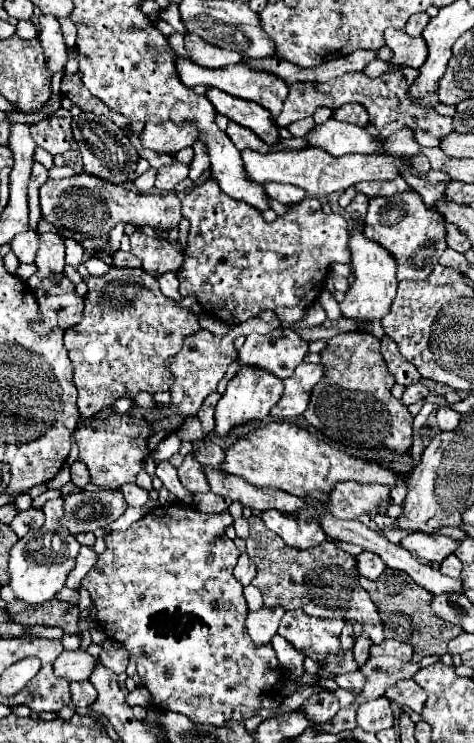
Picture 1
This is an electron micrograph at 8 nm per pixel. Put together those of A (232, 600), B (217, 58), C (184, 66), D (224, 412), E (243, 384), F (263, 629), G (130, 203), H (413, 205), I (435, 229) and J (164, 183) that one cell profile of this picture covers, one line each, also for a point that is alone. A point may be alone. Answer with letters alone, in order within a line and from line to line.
A
B
C
D E
F
G
H I
J

